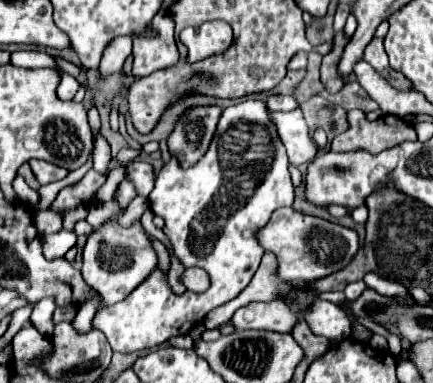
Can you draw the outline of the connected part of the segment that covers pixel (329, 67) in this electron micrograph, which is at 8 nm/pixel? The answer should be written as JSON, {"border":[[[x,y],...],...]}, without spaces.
{"border":[[[342,34],[336,36],[336,48],[324,56],[322,60],[322,82],[326,86],[326,90],[330,90],[330,93],[334,94],[341,90],[343,86],[351,80],[356,81],[356,75],[354,73],[347,77],[342,77],[342,74],[338,74],[338,62],[342,58],[342,50],[346,46],[346,40],[342,38]]]}

